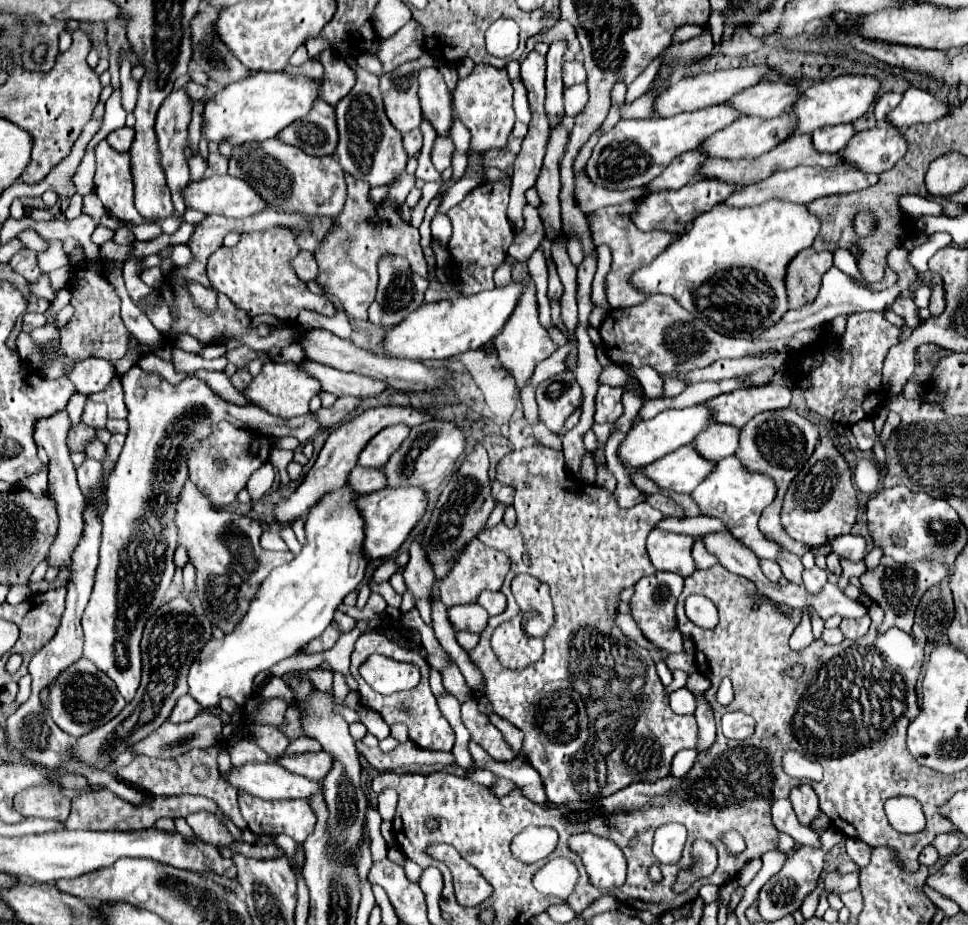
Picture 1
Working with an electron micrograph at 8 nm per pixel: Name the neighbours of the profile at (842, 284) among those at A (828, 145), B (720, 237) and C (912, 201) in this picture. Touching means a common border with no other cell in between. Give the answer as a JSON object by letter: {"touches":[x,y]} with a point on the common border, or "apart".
{"A":"apart","B":{"touches":[770,325]},"C":"apart"}

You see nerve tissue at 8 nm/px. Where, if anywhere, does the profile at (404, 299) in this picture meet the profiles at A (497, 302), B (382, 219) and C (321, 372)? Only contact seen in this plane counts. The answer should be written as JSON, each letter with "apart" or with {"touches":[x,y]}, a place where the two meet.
{"A":{"touches":[406,317]},"B":{"touches":[378,276]},"C":"apart"}

